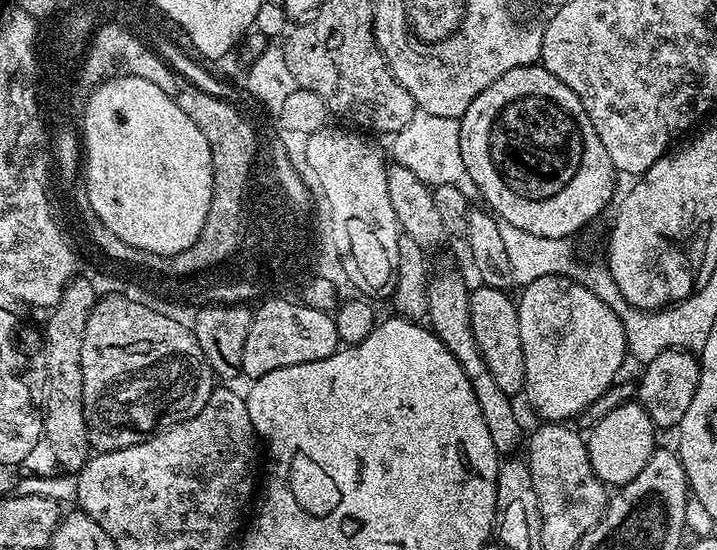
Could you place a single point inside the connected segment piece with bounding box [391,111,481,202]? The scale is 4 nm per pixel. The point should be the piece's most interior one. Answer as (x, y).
(430, 146)

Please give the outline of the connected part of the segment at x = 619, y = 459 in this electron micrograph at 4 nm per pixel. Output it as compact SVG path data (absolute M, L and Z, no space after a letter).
M629 402L618 406L618 410L610 410L606 418L592 425L586 436L590 466L594 466L594 474L598 474L598 478L605 486L613 486L612 484L622 486L638 478L642 466L650 462L652 453L658 447L656 435L658 429L640 403Z

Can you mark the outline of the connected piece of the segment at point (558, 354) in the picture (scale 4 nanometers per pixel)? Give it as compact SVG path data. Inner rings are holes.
M547 276L546 278L538 278L538 282L530 282L523 285L521 296L518 296L516 313L518 314L518 334L522 334L522 354L524 355L524 365L526 366L526 378L524 379L523 395L528 396L528 404L541 417L544 422L568 422L573 418L579 417L585 410L586 406L590 406L590 402L594 402L594 398L598 398L617 383L620 367L623 366L624 360L628 356L628 343L626 342L626 330L622 328L622 322L618 320L618 314L614 314L614 310L610 310L610 306L606 306L606 302L602 302L602 298L598 298L598 294L594 294L586 286L582 286L577 280L572 280L568 276Z

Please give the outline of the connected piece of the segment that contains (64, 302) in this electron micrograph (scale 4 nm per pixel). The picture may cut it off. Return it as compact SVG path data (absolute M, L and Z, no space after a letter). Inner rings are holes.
M73 278L64 287L62 298L47 313L48 325L42 328L44 342L44 421L38 442L22 465L34 476L77 473L90 455L86 418L82 406L82 334L86 318L96 305L98 291L88 280Z

